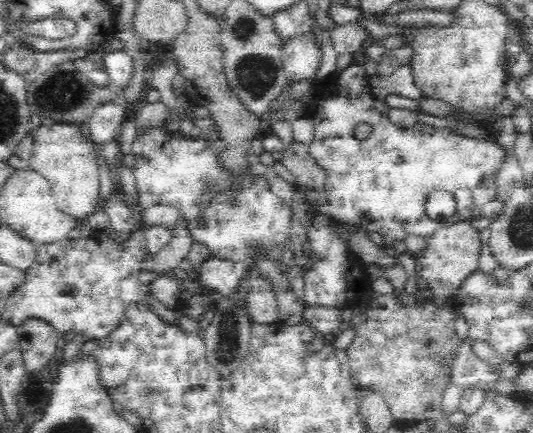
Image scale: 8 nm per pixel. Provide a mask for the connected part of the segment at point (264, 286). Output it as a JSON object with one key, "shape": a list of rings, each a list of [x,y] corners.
{"shape":[[[260,279],[253,283],[247,297],[247,316],[251,324],[256,326],[268,326],[278,322],[278,308],[274,290],[270,289],[270,285]]]}

